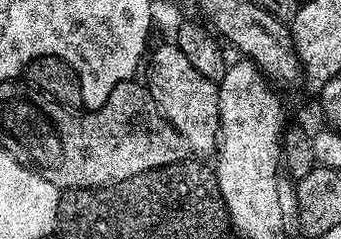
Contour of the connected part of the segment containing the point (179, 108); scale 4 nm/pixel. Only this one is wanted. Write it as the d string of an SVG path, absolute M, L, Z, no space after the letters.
M178 45L171 47L159 47L155 52L152 50L149 55L149 63L151 59L151 83L149 82L149 90L151 96L157 101L159 110L163 112L163 116L168 119L177 130L179 136L188 148L191 147L195 151L211 151L216 150L219 141L219 89L212 80L206 79L201 73L197 73L197 69L193 69L193 65L189 62L189 57L185 57L185 53L181 53Z

